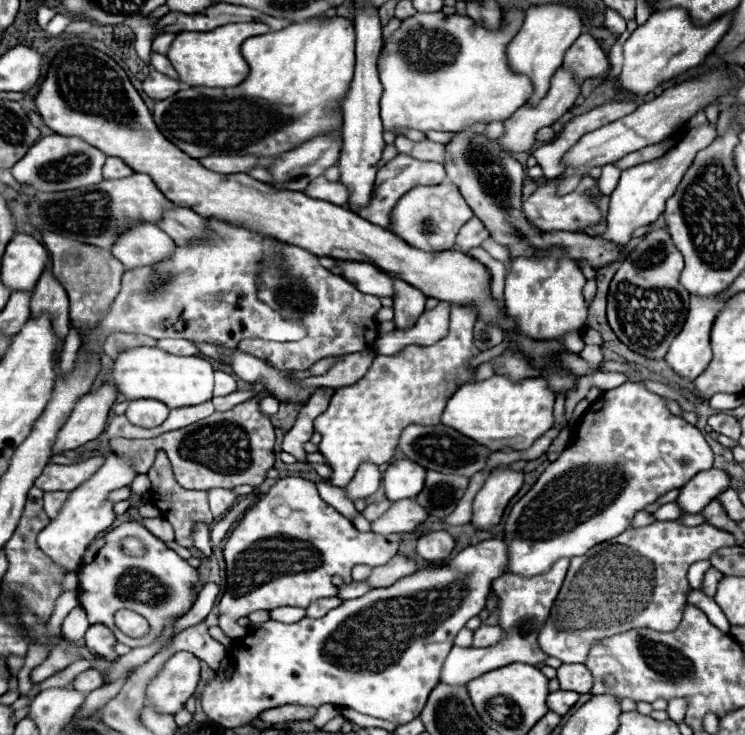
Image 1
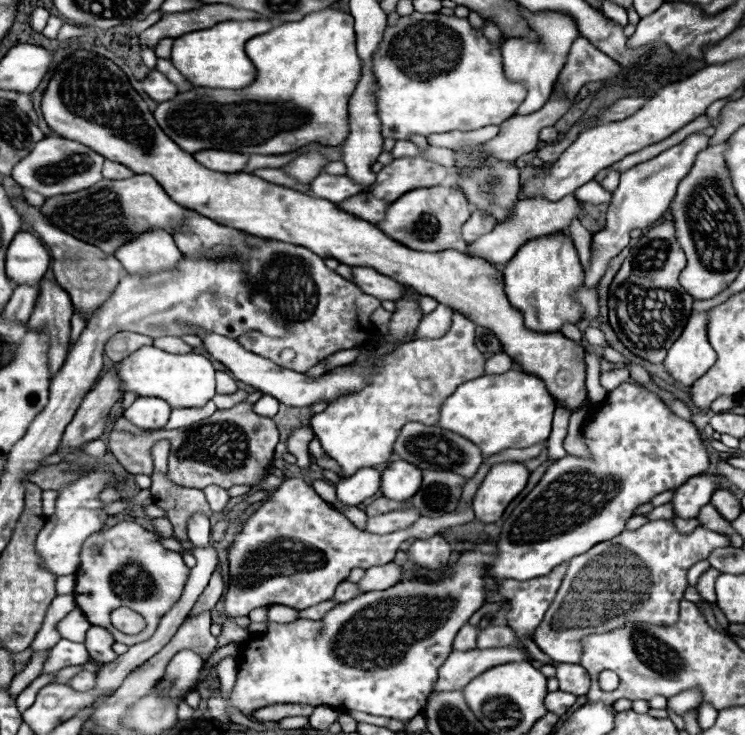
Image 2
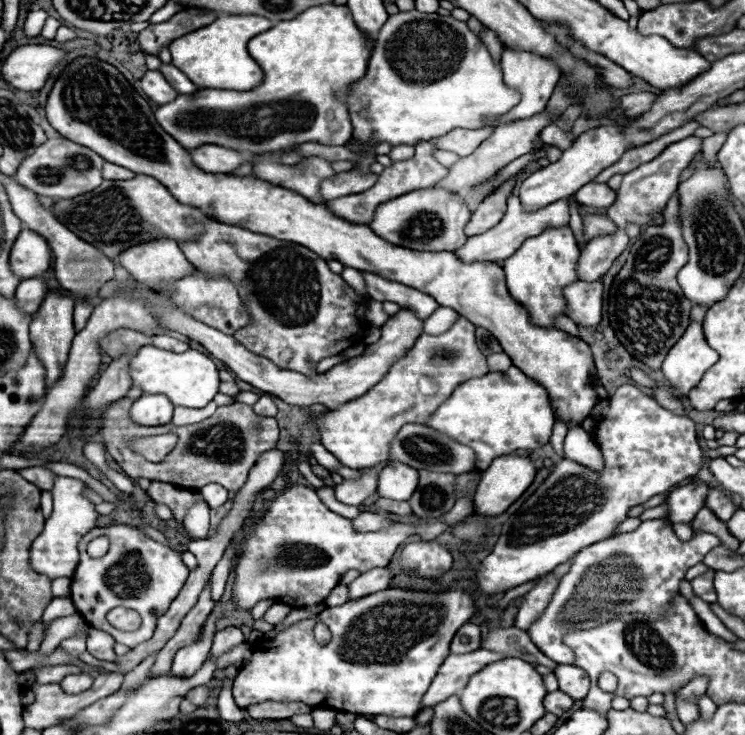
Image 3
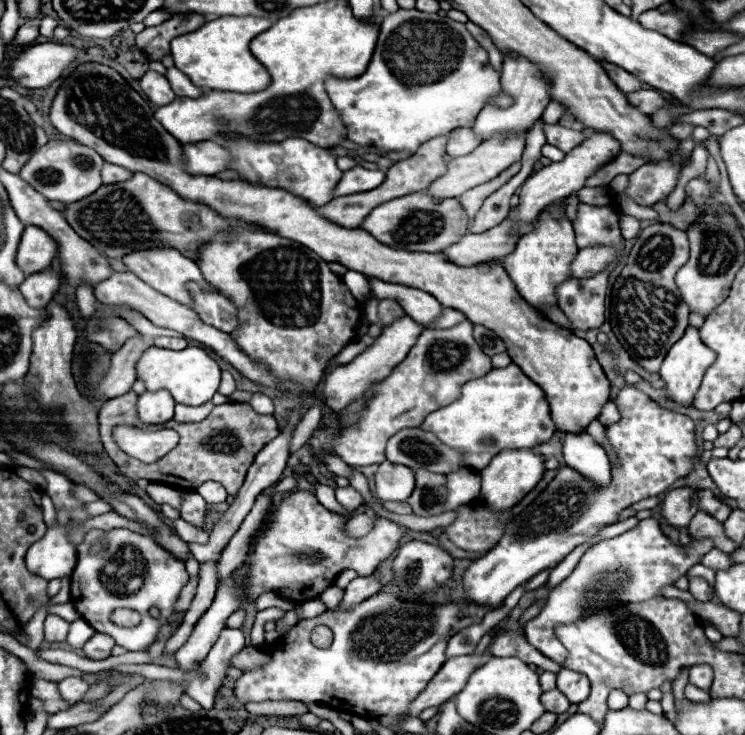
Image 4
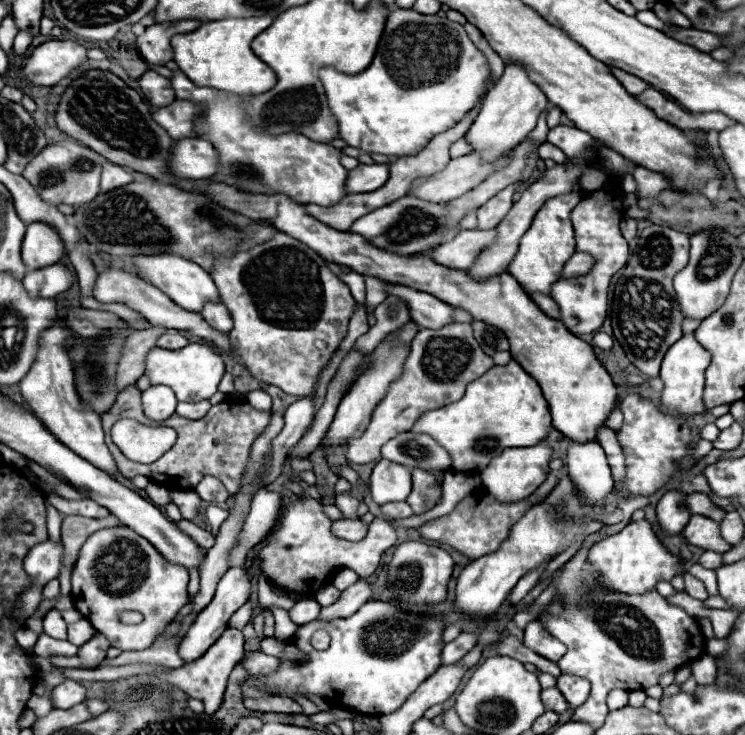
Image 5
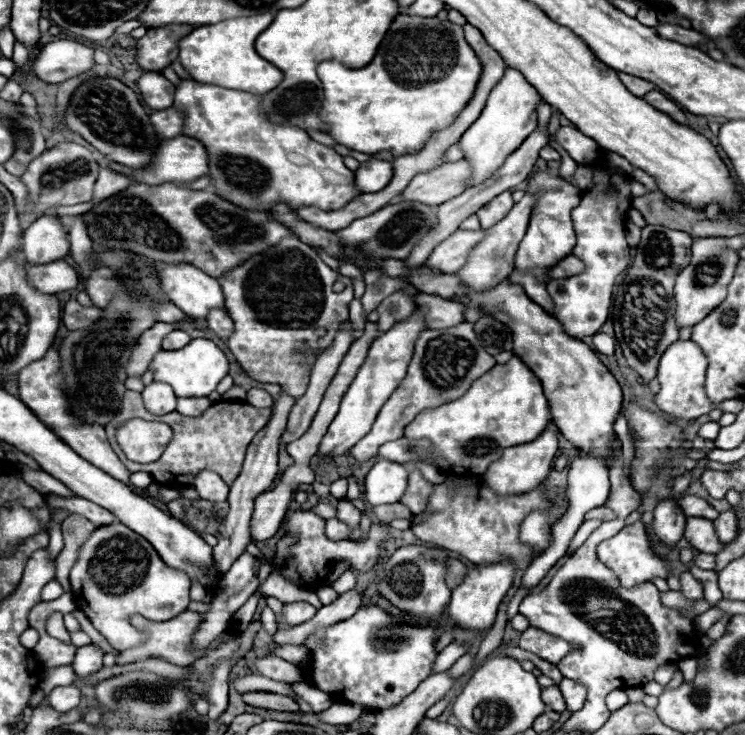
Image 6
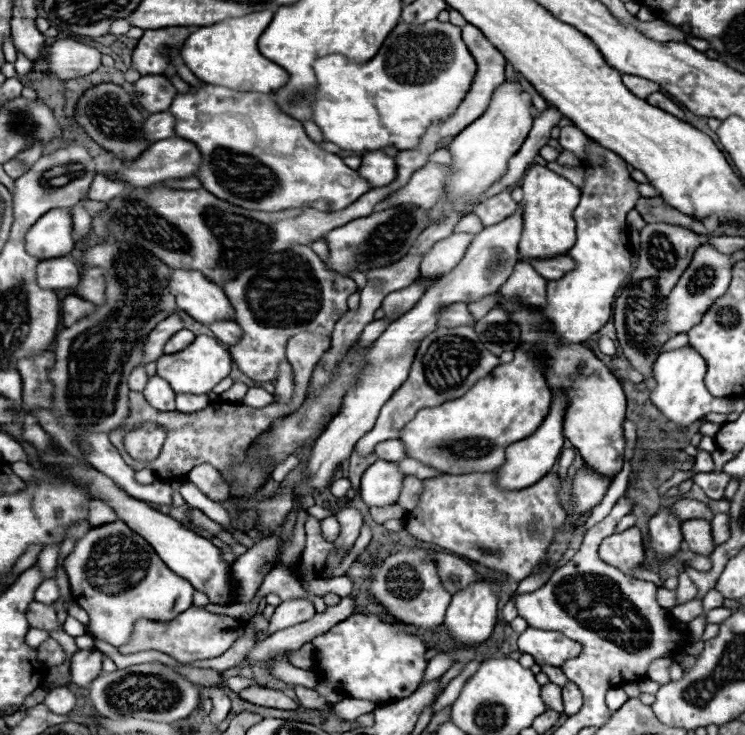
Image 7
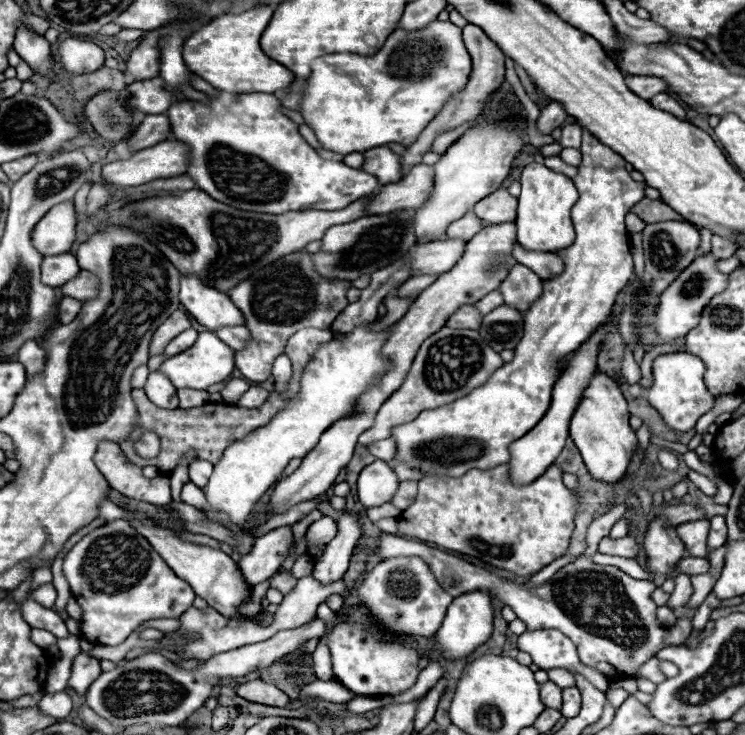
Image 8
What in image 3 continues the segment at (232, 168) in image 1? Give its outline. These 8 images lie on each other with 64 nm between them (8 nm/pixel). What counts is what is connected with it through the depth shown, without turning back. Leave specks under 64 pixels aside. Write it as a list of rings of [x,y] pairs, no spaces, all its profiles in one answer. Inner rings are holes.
[[[206,144],[202,148],[196,148],[196,150],[190,152],[190,156],[200,170],[212,172],[212,174],[234,172],[244,162],[244,156],[240,152],[220,148],[220,146],[214,146],[214,144]]]

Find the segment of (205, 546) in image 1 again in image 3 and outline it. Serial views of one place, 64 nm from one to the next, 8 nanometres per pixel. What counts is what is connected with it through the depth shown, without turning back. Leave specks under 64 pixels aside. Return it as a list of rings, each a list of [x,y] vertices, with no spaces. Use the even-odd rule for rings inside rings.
[[[204,502],[194,504],[188,510],[188,514],[184,516],[184,528],[196,540],[202,540],[202,538],[206,540],[208,538],[208,526],[210,526],[208,522],[210,522],[208,520],[208,506]]]

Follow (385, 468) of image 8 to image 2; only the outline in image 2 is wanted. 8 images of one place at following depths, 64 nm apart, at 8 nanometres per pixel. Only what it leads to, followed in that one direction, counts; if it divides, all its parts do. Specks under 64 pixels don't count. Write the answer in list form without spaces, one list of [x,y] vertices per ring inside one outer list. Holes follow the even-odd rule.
[[[398,460],[398,462],[390,462],[388,468],[382,472],[382,494],[384,498],[396,500],[396,502],[406,502],[410,500],[418,488],[420,488],[420,480],[422,480],[422,470]]]

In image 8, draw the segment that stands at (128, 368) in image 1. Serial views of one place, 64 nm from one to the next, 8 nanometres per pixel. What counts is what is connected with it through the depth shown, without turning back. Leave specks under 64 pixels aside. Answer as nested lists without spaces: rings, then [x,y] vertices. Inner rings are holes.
[[[200,332],[194,346],[190,346],[188,350],[184,350],[176,356],[166,358],[160,364],[160,370],[166,372],[166,376],[172,380],[172,384],[176,384],[176,388],[208,390],[208,386],[218,384],[232,374],[232,370],[234,370],[234,350],[230,346],[226,346],[214,332]]]

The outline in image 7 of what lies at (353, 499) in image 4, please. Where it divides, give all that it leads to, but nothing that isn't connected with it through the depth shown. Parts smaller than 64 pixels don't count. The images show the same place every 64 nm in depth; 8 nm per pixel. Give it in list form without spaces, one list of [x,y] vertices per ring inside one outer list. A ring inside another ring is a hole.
[[[342,506],[338,512],[336,512],[336,518],[342,526],[342,532],[340,532],[340,538],[334,542],[340,550],[346,550],[354,544],[354,540],[358,538],[360,534],[360,526],[362,526],[362,516],[356,508],[350,508],[350,506]]]

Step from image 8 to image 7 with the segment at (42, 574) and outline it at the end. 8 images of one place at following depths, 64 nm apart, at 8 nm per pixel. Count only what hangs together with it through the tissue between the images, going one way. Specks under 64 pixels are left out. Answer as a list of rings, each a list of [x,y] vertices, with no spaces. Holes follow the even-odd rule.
[[[62,542],[52,544],[52,546],[44,548],[38,554],[38,562],[40,562],[38,566],[40,566],[40,570],[44,572],[46,578],[54,578],[56,576],[56,560],[58,560],[58,554],[60,554],[60,546],[62,546]]]

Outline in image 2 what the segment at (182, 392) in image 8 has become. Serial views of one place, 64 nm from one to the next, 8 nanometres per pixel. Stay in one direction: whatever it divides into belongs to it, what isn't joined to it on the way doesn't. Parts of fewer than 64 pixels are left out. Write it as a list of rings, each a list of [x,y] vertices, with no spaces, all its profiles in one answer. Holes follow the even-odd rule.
[[[208,402],[206,406],[200,406],[200,408],[174,408],[170,414],[170,420],[162,428],[184,428],[212,416],[214,412],[216,412],[214,402]]]

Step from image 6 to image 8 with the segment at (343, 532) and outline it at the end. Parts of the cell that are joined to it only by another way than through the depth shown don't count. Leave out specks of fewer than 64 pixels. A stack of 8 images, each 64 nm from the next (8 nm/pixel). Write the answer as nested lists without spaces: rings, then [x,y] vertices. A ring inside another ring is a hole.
[[[324,516],[324,518],[310,524],[306,540],[308,540],[308,544],[316,544],[316,542],[328,544],[336,536],[336,532],[338,532],[336,522],[330,516]]]

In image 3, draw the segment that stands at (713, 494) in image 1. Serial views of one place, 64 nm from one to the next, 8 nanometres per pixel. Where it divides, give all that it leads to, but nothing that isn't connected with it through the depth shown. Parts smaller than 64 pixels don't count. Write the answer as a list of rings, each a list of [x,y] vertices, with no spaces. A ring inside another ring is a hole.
[[[690,482],[686,486],[678,486],[670,492],[666,504],[668,504],[668,520],[670,522],[692,522],[696,512],[704,506],[704,500],[708,496],[708,484],[704,482]]]

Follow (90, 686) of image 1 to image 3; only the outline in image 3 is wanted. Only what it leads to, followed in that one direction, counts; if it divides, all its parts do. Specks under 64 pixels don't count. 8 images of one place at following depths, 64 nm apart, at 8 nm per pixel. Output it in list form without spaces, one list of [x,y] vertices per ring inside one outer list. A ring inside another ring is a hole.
[[[80,672],[80,674],[70,674],[70,676],[66,676],[66,678],[60,682],[60,686],[62,686],[64,692],[68,692],[68,694],[80,694],[80,692],[88,690],[88,688],[92,686],[92,682],[94,682],[94,678],[92,678],[90,674]]]

